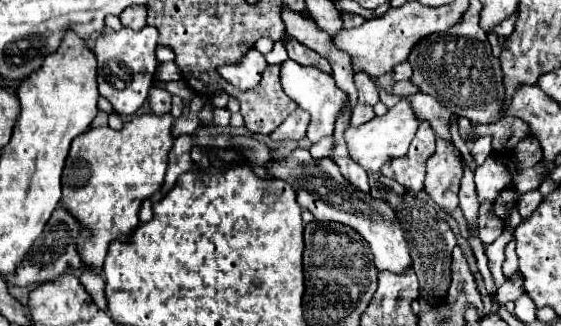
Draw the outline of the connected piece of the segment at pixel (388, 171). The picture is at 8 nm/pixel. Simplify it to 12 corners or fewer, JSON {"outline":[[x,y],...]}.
{"outline":[[421,122],[407,156],[381,168],[405,190],[423,190],[435,134]]}

